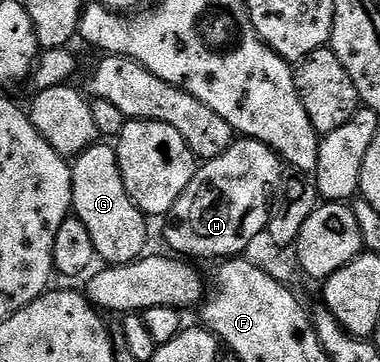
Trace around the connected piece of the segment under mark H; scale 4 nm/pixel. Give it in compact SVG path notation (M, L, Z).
M238 138L231 143L226 151L216 158L205 161L195 171L192 182L180 194L180 198L172 206L172 210L164 217L166 229L162 236L171 253L182 258L190 256L203 256L206 260L221 261L223 258L238 258L242 252L258 235L267 231L270 222L270 209L272 207L272 191L270 184L277 185L283 179L283 161L264 142L249 138Z

